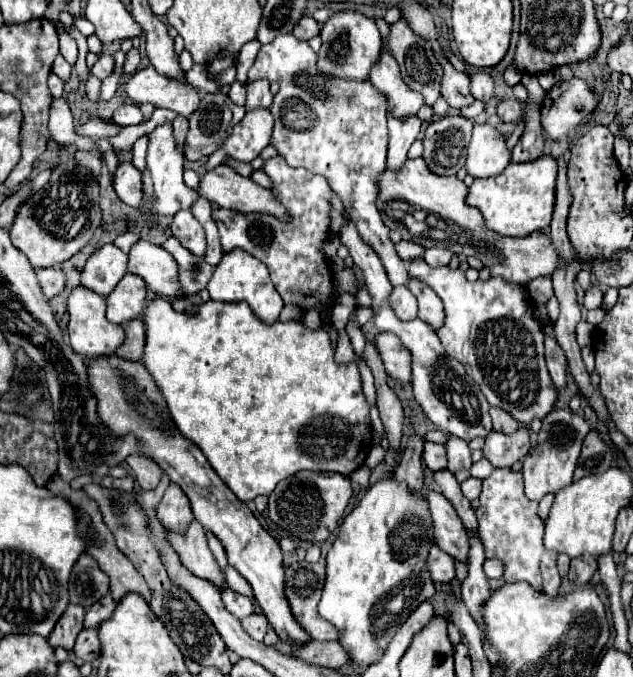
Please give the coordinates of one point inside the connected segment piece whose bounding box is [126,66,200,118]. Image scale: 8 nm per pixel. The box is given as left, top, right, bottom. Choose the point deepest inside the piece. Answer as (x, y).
(148, 85)

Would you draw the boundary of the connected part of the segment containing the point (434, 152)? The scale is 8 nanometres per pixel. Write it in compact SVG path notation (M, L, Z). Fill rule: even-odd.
M446 116L428 124L424 132L424 162L438 176L456 176L466 164L466 148L472 136L472 120Z

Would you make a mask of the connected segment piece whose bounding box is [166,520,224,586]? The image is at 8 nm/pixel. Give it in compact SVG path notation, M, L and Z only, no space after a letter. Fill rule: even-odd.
M192 520L184 532L168 530L166 534L168 534L170 546L174 548L174 552L178 552L182 564L194 576L206 578L206 580L214 582L216 586L220 586L224 582L224 574L220 572L220 568L208 548L204 528L198 520Z

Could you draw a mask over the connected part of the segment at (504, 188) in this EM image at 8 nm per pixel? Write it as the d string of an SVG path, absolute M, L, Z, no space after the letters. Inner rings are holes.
M542 156L540 160L528 164L510 164L498 176L474 180L474 184L468 188L466 204L482 212L484 222L490 230L502 236L528 236L550 226L556 172L558 164L552 156Z

